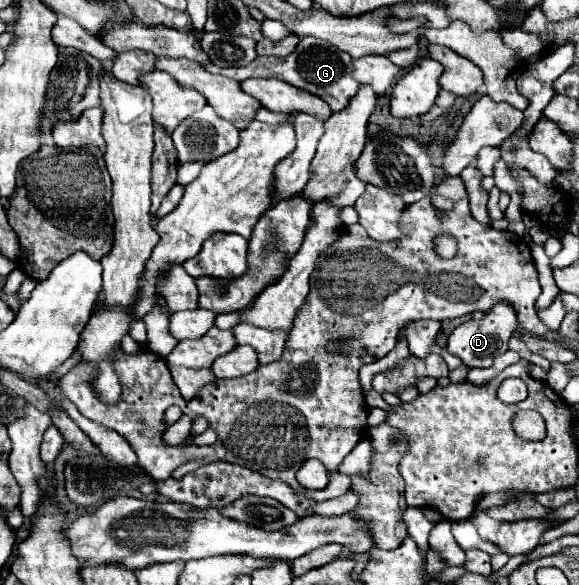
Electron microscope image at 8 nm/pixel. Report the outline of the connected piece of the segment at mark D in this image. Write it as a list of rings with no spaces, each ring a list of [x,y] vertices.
[[[496,304],[496,308],[486,312],[482,320],[478,320],[478,322],[468,320],[468,322],[460,324],[450,334],[446,350],[450,354],[458,356],[462,360],[462,364],[466,364],[468,368],[490,368],[494,358],[508,350],[508,340],[516,328],[518,328],[518,320],[514,318],[514,312],[510,312],[510,308],[506,308],[506,304]]]

